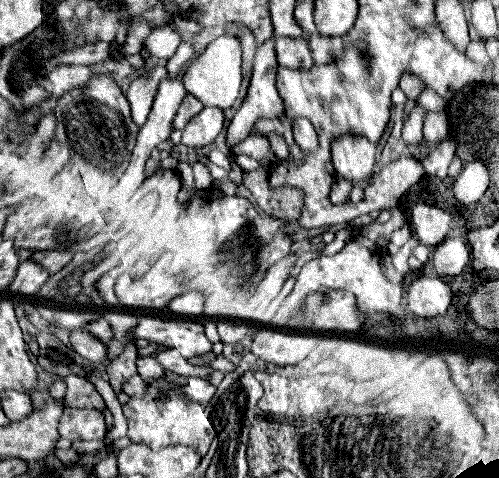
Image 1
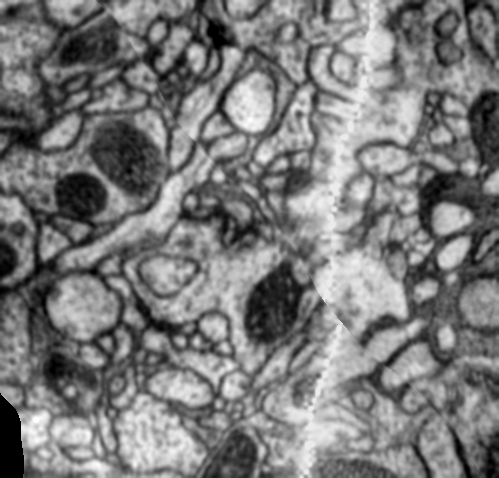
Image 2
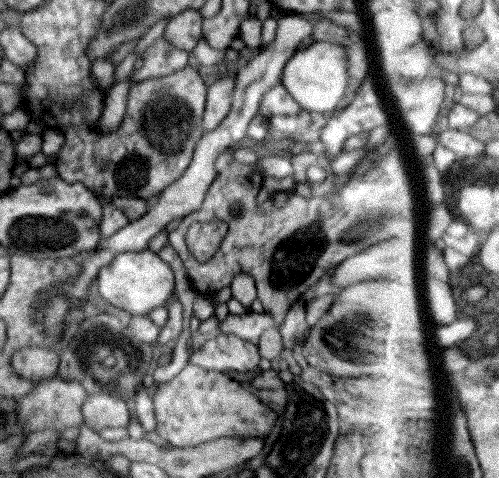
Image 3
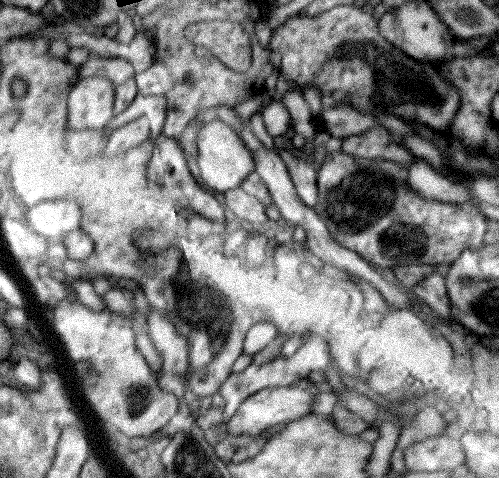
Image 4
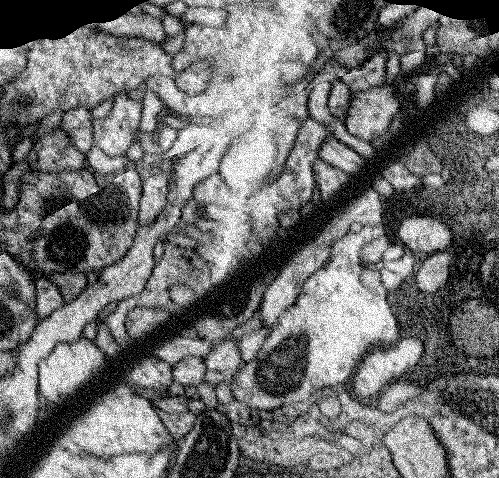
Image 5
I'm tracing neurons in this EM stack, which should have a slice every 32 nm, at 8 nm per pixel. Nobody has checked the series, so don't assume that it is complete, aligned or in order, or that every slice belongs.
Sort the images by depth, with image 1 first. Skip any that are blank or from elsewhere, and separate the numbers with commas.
1, 4, 2, 3, 5

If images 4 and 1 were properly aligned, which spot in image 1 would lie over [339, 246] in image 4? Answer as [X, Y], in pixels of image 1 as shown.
[118, 181]

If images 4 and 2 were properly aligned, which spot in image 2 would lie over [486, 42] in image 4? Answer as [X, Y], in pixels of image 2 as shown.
[5, 11]

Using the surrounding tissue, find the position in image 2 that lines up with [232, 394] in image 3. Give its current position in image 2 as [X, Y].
[176, 427]

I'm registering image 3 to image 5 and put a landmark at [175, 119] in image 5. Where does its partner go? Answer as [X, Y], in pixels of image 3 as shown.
[279, 10]

